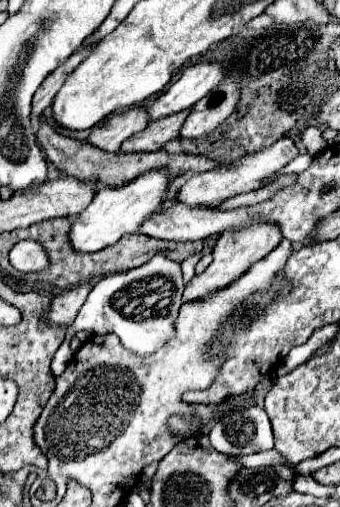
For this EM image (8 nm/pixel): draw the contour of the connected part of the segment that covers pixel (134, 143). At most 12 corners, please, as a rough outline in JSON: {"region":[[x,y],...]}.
{"region":[[188,110],[122,142],[120,152],[156,152],[176,138]]}

